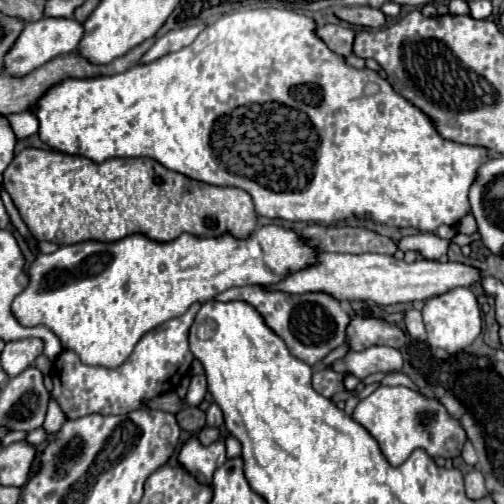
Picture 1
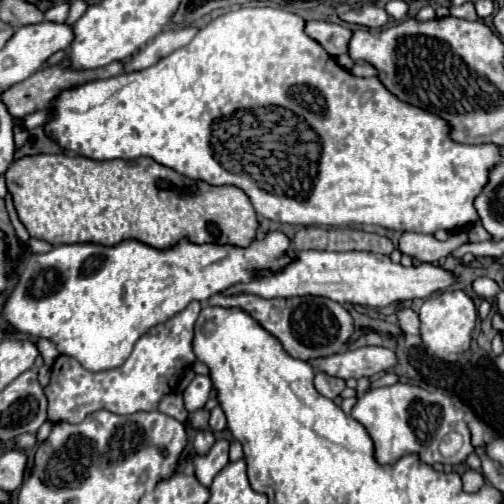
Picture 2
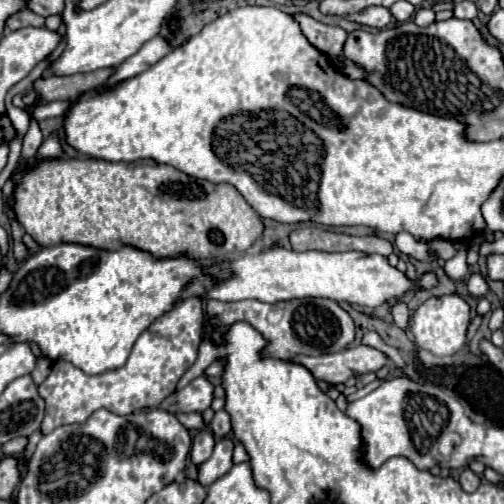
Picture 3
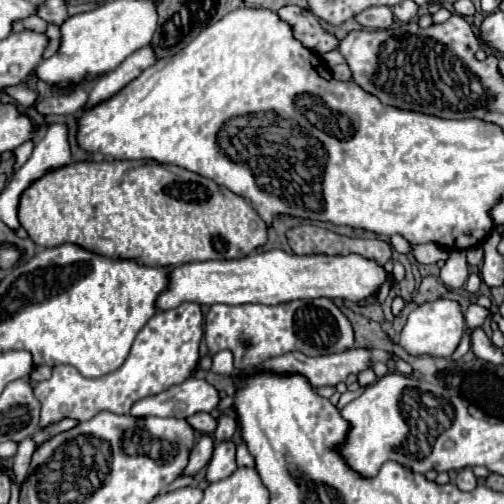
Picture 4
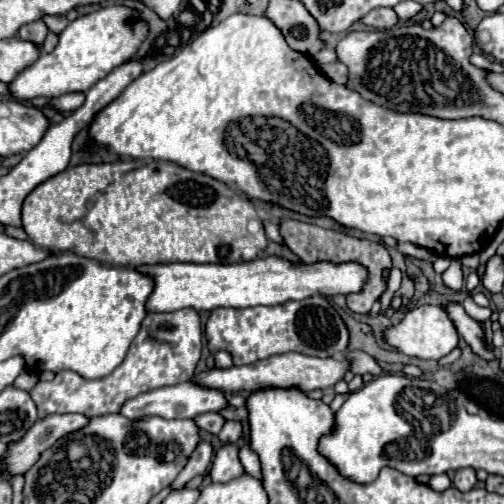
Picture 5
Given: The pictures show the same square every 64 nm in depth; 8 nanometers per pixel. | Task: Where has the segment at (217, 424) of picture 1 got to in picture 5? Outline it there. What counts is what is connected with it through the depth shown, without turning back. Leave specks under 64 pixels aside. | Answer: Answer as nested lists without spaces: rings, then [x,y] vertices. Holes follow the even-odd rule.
[[[228,420],[222,428],[222,432],[218,434],[218,438],[224,442],[224,444],[236,444],[242,436],[242,424],[236,422],[236,420]]]

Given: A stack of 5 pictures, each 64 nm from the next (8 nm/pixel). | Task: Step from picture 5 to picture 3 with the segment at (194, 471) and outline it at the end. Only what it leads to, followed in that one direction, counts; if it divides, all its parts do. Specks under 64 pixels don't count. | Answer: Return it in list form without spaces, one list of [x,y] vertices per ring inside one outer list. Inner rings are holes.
[[[200,430],[196,436],[194,436],[194,442],[192,442],[192,452],[190,452],[190,460],[194,466],[200,466],[202,462],[206,462],[212,454],[212,448],[214,448],[214,436],[210,430]]]

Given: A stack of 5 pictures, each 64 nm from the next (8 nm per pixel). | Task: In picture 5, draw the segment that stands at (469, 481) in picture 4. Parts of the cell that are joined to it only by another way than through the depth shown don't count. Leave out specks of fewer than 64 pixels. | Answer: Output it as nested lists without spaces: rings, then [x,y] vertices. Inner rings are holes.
[[[462,468],[462,470],[456,470],[456,476],[452,480],[452,484],[460,490],[460,492],[468,492],[476,486],[476,470],[474,468]]]

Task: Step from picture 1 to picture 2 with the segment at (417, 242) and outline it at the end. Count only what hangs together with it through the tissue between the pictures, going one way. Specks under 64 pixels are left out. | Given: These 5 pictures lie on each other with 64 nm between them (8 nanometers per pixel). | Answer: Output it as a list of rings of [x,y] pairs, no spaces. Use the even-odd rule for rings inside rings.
[[[404,232],[400,236],[400,240],[398,240],[398,250],[402,254],[408,254],[408,256],[416,258],[418,262],[430,262],[430,264],[434,264],[440,258],[446,258],[452,250],[460,248],[466,242],[468,242],[468,234],[466,232],[450,234],[450,238],[446,242],[438,242],[430,234]]]

